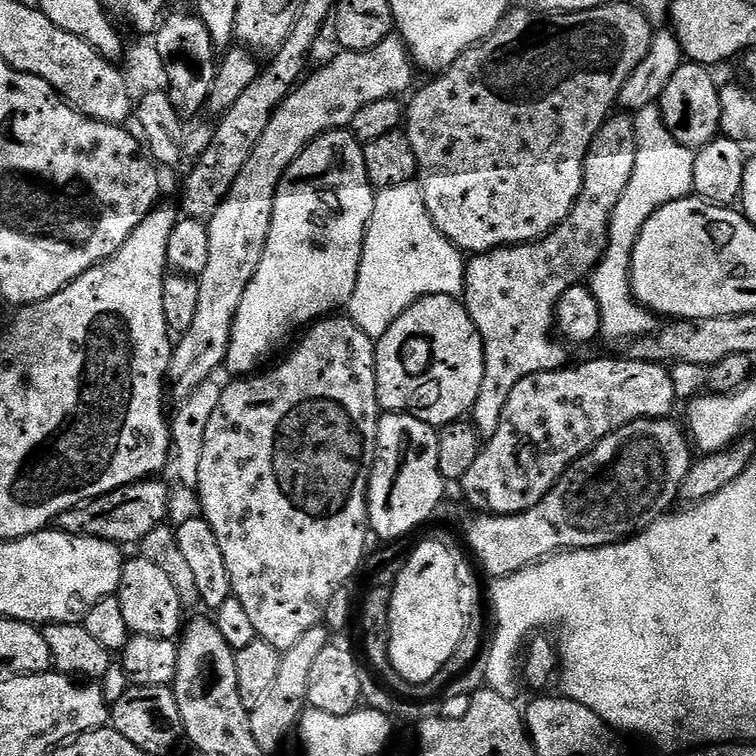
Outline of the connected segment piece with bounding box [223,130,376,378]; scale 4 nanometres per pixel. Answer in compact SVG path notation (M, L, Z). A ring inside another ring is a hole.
M337 130L335 132L327 132L324 136L313 140L311 144L305 148L303 154L297 158L288 167L286 174L282 178L282 182L278 186L278 194L274 198L274 218L270 222L270 238L266 238L266 250L262 254L262 262L258 266L258 270L254 274L254 278L250 282L250 286L246 286L246 294L242 294L242 306L238 306L238 314L234 318L234 326L232 327L232 341L228 347L228 353L223 362L225 369L229 368L236 378L244 378L249 374L255 373L257 370L263 369L269 363L268 359L272 356L272 351L287 338L291 332L299 333L301 330L307 329L313 322L331 317L336 312L343 309L350 302L350 298L354 294L354 288L358 282L358 270L362 262L362 250L364 249L364 235L368 229L370 222L370 214L374 214L374 202L376 201L376 192L372 184L368 180L366 174L366 162L364 161L364 149L352 137L351 131Z

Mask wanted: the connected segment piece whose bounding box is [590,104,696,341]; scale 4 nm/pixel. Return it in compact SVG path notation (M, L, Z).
M657 105L646 106L646 110L635 113L634 119L636 121L634 174L622 198L618 198L618 206L614 206L608 231L608 249L604 251L604 257L600 259L596 271L590 277L590 287L598 302L598 310L602 314L602 336L605 341L628 340L631 336L644 338L657 331L657 317L648 309L641 308L632 294L632 251L644 223L662 206L685 199L692 192L694 178L696 158L693 149L679 144L674 134L666 130L666 122Z

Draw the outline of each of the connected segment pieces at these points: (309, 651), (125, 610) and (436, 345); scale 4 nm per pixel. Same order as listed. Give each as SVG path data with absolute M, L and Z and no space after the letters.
M317 626L315 628L311 628L310 630L306 630L306 634L302 634L302 638L298 638L298 642L294 642L294 646L290 646L286 649L285 652L282 653L280 658L280 665L278 666L278 675L275 678L275 681L273 682L271 689L266 693L266 698L262 698L262 702L258 706L254 706L252 709L250 709L248 714L248 721L250 722L250 734L252 735L252 743L255 745L257 749L260 748L264 752L276 752L280 748L280 743L283 742L284 739L287 738L288 735L293 735L294 729L299 725L301 716L304 715L306 709L308 708L308 691L310 690L310 673L314 666L314 662L318 658L318 654L322 654L322 650L326 650L328 648L328 645L330 643L330 633L327 629L327 627L324 626Z
M137 555L129 559L122 570L118 589L122 618L126 620L129 633L138 636L149 636L162 640L176 640L182 632L182 605L178 598L178 590L170 583L170 578L154 562L146 562L146 558Z
M427 296L418 302L414 302L404 313L399 316L386 330L386 334L380 336L375 341L376 346L376 393L381 409L385 413L404 412L408 416L418 418L422 422L431 424L433 428L439 430L445 424L452 424L455 420L467 417L472 411L474 402L478 398L478 390L482 390L482 378L484 377L484 343L470 318L470 314L465 310L463 303L452 296Z

